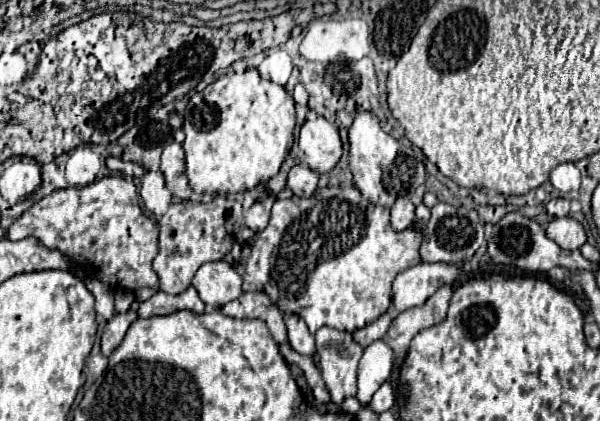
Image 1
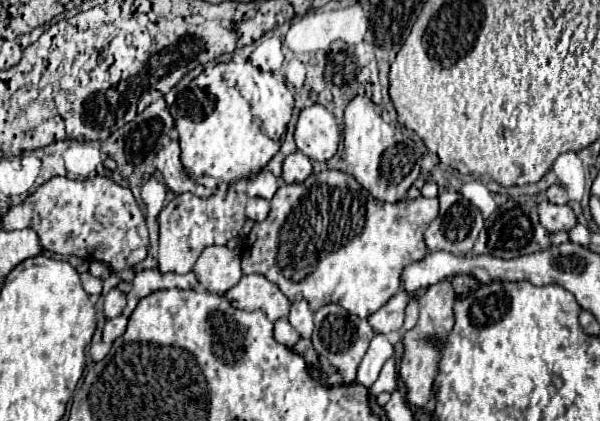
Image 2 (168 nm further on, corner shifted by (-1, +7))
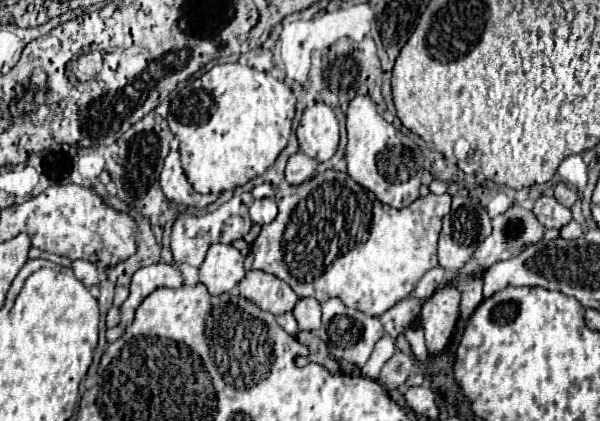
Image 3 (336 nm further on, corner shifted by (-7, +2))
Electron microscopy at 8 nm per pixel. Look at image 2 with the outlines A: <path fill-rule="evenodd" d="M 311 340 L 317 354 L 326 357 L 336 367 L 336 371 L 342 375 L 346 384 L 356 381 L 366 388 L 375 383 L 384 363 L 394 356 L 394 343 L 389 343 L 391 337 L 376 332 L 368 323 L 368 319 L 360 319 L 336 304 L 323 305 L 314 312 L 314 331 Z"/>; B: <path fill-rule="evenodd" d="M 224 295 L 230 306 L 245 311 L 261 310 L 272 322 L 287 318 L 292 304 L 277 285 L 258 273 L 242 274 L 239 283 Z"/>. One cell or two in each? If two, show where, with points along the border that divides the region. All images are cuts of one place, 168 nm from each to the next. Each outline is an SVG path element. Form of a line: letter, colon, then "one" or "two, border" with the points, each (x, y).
A: two, border (376, 332), (358, 362), (355, 373), (356, 380)
B: one

